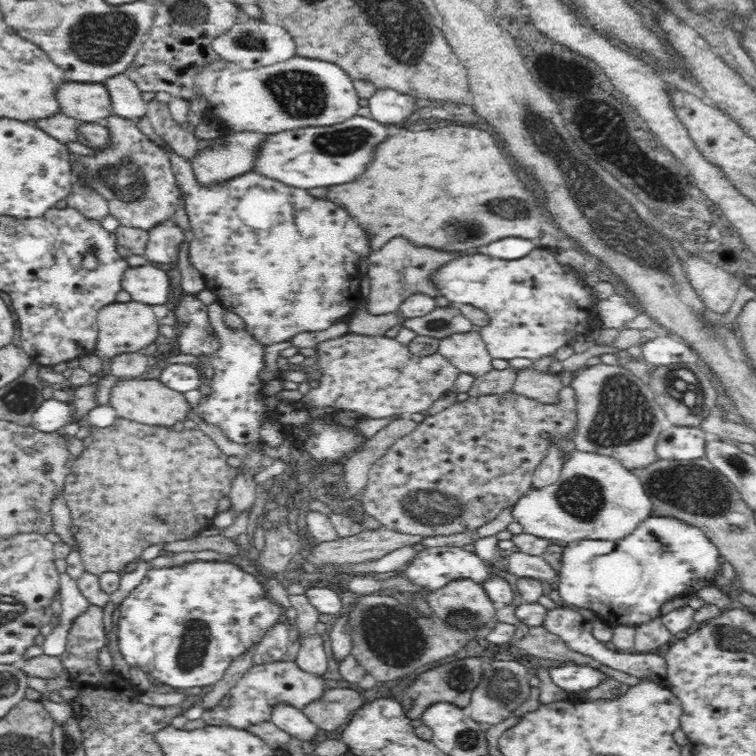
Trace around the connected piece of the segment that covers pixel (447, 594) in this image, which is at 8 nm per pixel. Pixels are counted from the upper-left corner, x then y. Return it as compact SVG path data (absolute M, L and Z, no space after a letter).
M468 579L456 581L437 593L428 594L424 599L432 609L432 618L435 622L446 628L451 628L451 630L462 632L468 630L470 634L474 630L488 632L490 630L486 630L486 628L491 628L494 624L492 620L496 620L498 606L491 601L482 585L475 584Z

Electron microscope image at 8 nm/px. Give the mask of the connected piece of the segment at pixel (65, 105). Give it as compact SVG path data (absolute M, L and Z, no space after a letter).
M68 82L58 90L63 113L81 124L103 124L113 115L110 90L105 83Z

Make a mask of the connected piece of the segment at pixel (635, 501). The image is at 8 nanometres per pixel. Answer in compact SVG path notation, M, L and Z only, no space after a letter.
M575 449L565 455L558 480L550 486L530 490L513 505L513 517L523 526L523 532L547 540L559 540L570 545L586 540L616 542L630 536L652 514L652 502L642 487L641 478L626 468L613 455L596 454Z

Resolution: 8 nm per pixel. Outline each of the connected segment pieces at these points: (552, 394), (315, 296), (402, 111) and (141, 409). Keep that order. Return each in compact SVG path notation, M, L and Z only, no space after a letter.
M529 368L518 373L510 391L534 398L543 405L558 405L561 401L559 394L562 387L559 375L552 375L550 372L541 373Z
M160 147L162 153L166 155L166 160L170 163L170 173L174 175L174 185L181 193L184 201L184 210L188 215L188 224L191 231L194 233L194 238L188 241L188 262L194 270L198 270L202 274L205 286L214 296L217 301L226 310L238 314L244 322L245 329L253 334L260 342L270 345L275 342L289 340L299 332L316 332L317 330L326 330L329 326L337 321L347 318L354 310L354 306L362 300L360 296L360 280L361 273L358 268L358 262L362 258L366 258L370 254L370 236L362 230L362 226L356 224L356 220L338 204L330 202L330 200L322 200L322 198L314 198L310 196L306 190L302 188L290 188L274 178L266 178L264 174L258 174L258 170L252 169L238 176L230 176L224 180L216 180L216 182L208 182L204 184L197 179L197 174L194 172L190 159L187 156L182 156L175 152L171 147Z
M378 89L369 99L368 107L372 116L382 124L402 124L408 118L414 119L412 112L416 110L416 98L408 94L400 94L392 89Z
M117 379L109 396L111 407L118 417L148 426L171 428L188 419L192 403L184 393L164 386L158 379Z

